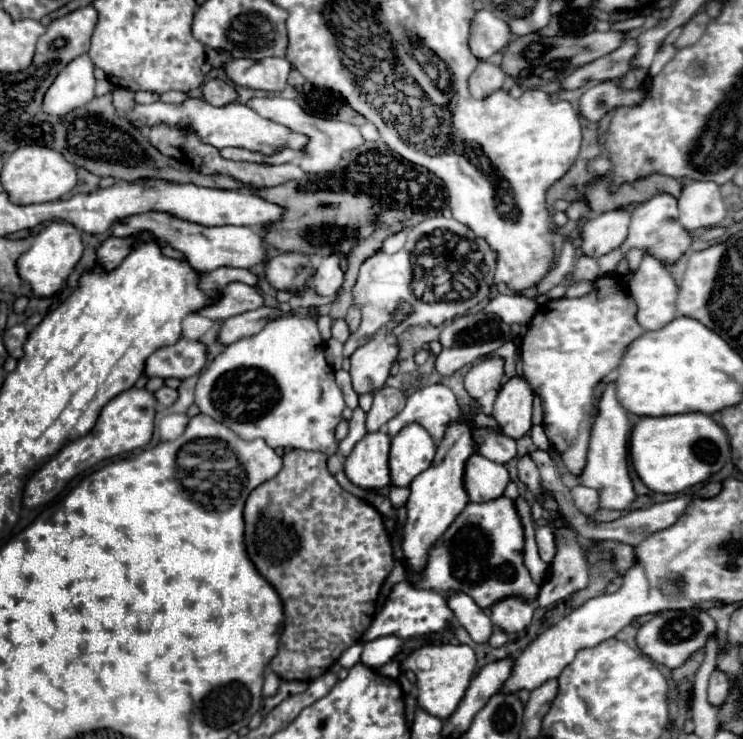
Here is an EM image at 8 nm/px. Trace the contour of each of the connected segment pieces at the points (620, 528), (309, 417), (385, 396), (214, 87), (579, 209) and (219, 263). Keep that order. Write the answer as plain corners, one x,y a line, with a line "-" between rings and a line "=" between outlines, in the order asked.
533,451
533,461
537,463
539,471
541,471
541,481
545,483
545,489
551,491
559,503
559,509
561,509
561,515
567,519
567,523
583,537
593,537
593,539
601,539
601,541
607,541
607,539
613,539
613,541
621,541
621,543
627,543
627,545
639,545
639,541
643,541
645,537
649,537
651,533
657,533
661,529
667,529
671,525
675,525
675,521
681,517
683,509
695,499
695,497
717,497
719,495
719,489
723,489
723,483
717,481
717,483
707,483
703,485
701,489
697,489
695,493
691,495
681,495
677,499
671,499
671,501
665,501
665,503
659,503
659,505
651,505
647,509
639,509
639,511
631,511
629,515
623,515
619,517
617,521
611,521
611,523
593,523
591,519
587,519
583,513
579,513
579,509
573,505
571,501
571,495
569,495
569,489
561,483
561,477
559,477
559,471
553,463
553,459
549,457
547,451
=
307,307
289,311
283,317
269,321
259,333
243,337
221,351
211,365
201,373
195,389
195,405
201,413
227,425
243,439
263,439
273,449
307,449
333,455
337,451
335,427
345,409
343,395
335,383
335,371
325,361
325,341
319,335
317,323
=
381,387
373,395
371,411
367,413
367,431
379,431
383,425
403,409
405,395
393,387
=
209,79
203,83
203,101
209,105
231,105
237,101
237,91
231,83
221,81
221,79
=
577,197
571,205
569,205
569,209
567,209
567,217
569,219
579,219
579,217
587,217
591,211
589,211
589,207
585,205
585,201
583,201
583,197
=
137,213
135,217
127,217
127,221
117,221
111,227
111,236
129,237
131,233
139,233
139,231
149,231
159,241
171,245
173,249
183,251
189,265
197,273
209,273
217,267
251,269
253,265
265,261
263,235
259,229
251,229
251,227
235,227
235,225
205,227
205,225
191,225
191,221
175,221
175,217
167,217
167,213

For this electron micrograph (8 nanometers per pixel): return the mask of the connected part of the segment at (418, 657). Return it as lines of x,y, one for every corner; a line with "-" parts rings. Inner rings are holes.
441,643
441,645
425,645
419,647
405,663
415,675
417,675
417,701
419,705
439,717
439,719
447,719
455,713
459,701
463,699
463,693
475,673
475,653
469,645
461,645
461,643
-
427,659
429,663
425,667
419,667
419,661

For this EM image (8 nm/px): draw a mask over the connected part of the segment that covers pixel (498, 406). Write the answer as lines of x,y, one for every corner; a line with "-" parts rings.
523,375
511,377
497,393
493,403
493,417
505,435
519,439
531,429
535,393

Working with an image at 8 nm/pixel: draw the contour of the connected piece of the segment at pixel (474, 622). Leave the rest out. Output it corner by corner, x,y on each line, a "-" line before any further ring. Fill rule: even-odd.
451,593
447,595
447,605
453,611
455,619
459,621
459,625
463,625
467,629
467,633
471,635
471,639
475,643
487,643
493,625
491,619
483,613
483,609
479,605
475,605
475,601
471,601
471,597
467,593

